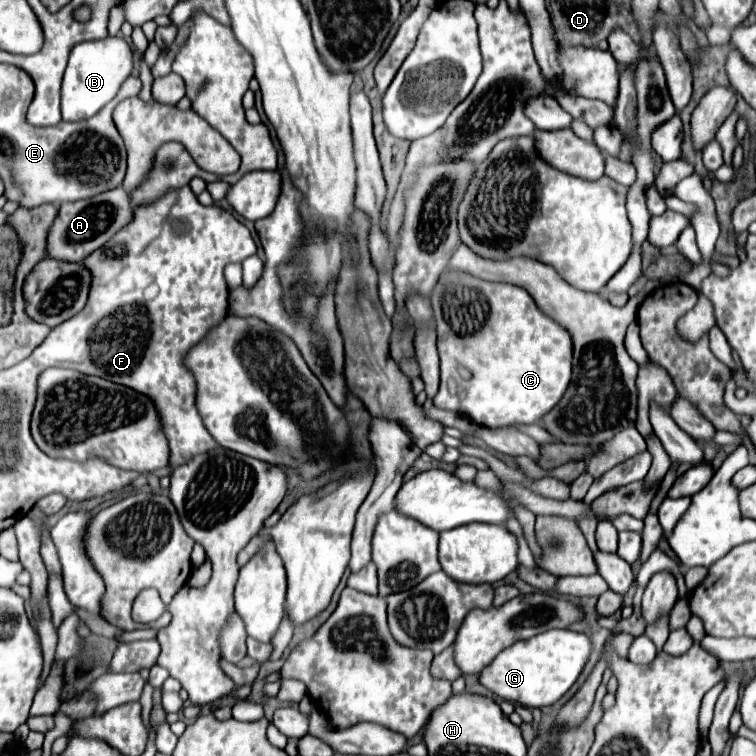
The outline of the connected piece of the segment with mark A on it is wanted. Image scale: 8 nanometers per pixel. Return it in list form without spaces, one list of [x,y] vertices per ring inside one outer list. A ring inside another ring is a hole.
[[[122,186],[102,192],[88,200],[64,202],[52,224],[52,232],[48,232],[48,256],[56,256],[60,260],[84,262],[86,256],[102,248],[118,230],[124,228],[124,224],[130,224],[132,218],[134,218],[134,208],[130,204],[130,194]]]

